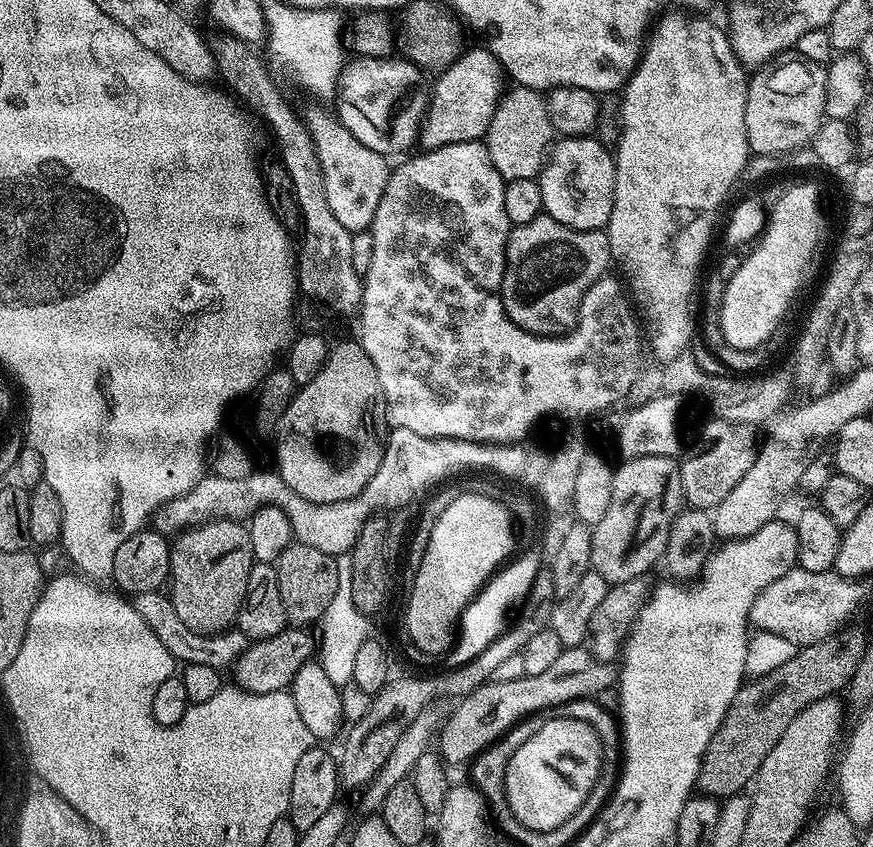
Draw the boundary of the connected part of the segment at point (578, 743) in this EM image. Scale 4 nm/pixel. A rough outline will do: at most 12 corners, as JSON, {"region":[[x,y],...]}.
{"region":[[545,719],[504,765],[530,830],[565,824],[601,776],[586,722]]}

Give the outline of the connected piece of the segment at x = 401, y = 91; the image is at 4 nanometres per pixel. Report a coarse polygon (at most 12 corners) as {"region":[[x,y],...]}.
{"region":[[403,58],[349,59],[335,115],[385,158],[417,143],[430,88]]}

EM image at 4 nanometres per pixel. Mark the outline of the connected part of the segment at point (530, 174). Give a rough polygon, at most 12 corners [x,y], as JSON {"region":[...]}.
{"region":[[509,87],[486,143],[503,180],[537,179],[554,143],[545,93]]}

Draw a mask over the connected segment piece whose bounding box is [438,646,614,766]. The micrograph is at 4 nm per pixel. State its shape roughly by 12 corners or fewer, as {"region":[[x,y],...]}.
{"region":[[565,648],[542,674],[491,679],[447,713],[445,765],[519,720],[613,687],[612,664]]}

